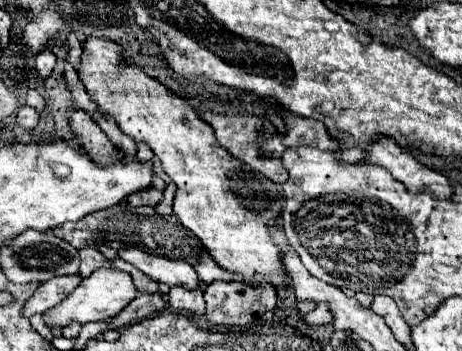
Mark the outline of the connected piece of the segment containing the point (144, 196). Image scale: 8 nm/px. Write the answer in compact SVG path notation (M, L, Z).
M148 187L146 191L136 191L134 195L126 197L126 201L130 205L134 205L134 207L136 205L150 205L150 207L154 207L160 199L162 199L162 191L156 189L156 187Z

